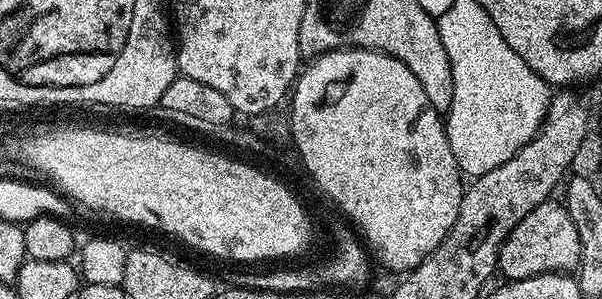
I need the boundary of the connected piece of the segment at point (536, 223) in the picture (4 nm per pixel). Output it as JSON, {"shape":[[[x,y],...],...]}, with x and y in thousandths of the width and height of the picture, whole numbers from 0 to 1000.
{"shape":[[[912,672],[894,686],[841,793],[831,836],[829,916],[844,940],[879,933],[889,920],[912,913],[950,913],[963,886],[963,813],[960,773],[939,682],[927,672]]]}

